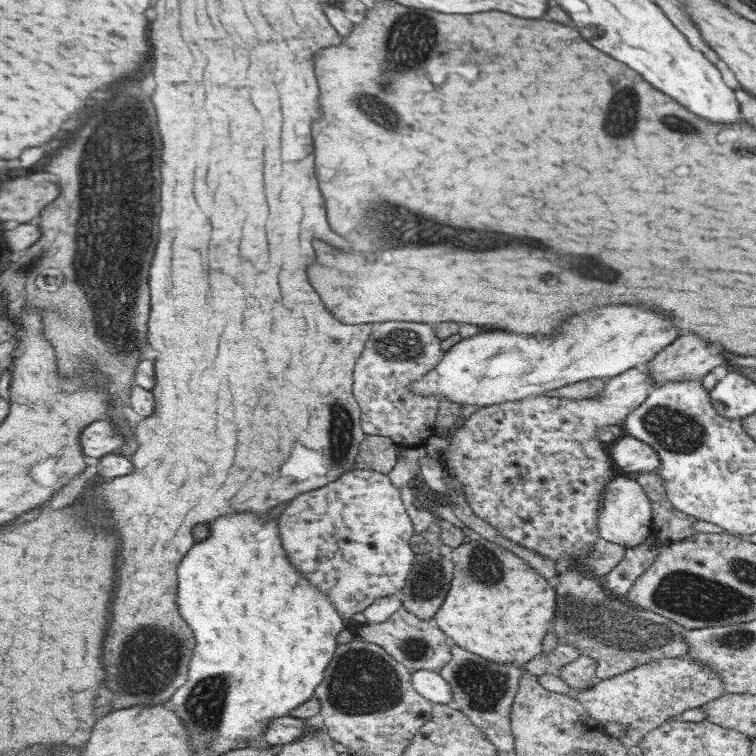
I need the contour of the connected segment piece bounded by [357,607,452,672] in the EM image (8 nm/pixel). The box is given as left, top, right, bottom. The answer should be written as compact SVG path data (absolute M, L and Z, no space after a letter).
M398 608L385 622L366 623L357 630L357 638L380 646L395 662L402 663L403 667L412 672L415 670L439 671L445 663L451 660L449 646L445 643L446 634L441 628L429 626L427 621Z

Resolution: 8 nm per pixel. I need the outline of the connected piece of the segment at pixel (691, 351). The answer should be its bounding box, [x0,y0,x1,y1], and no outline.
[644,334,723,386]

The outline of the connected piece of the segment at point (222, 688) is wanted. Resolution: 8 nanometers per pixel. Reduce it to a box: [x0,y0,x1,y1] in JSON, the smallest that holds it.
[171,514,345,755]

